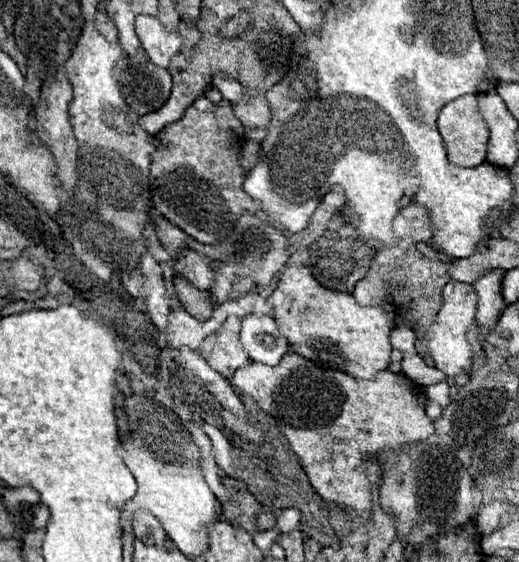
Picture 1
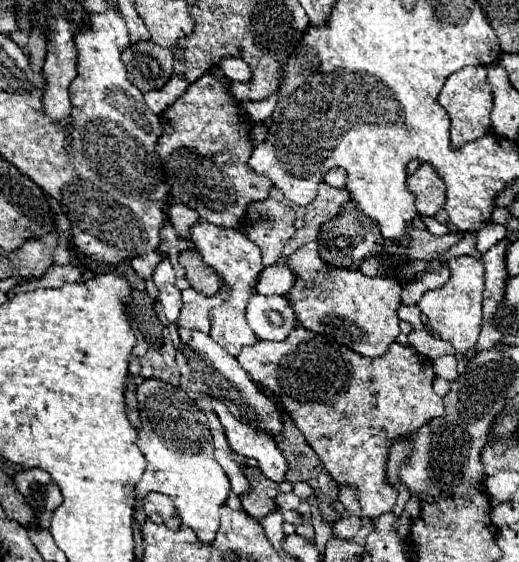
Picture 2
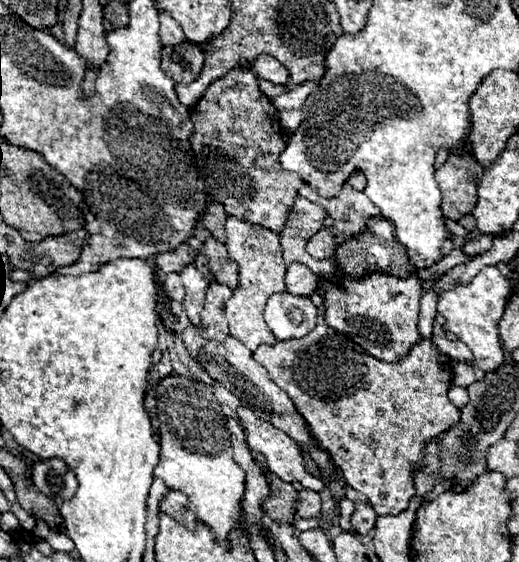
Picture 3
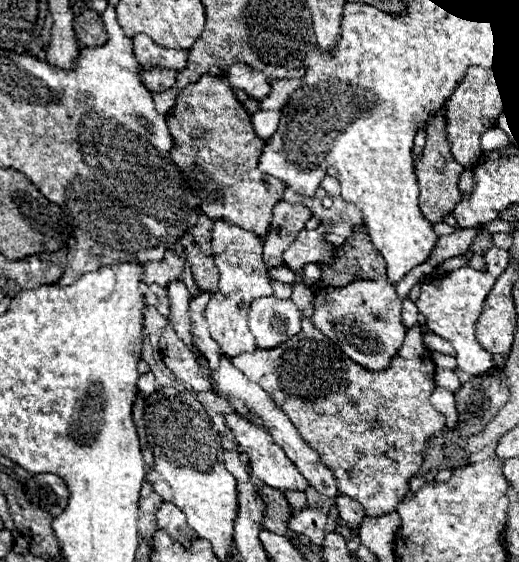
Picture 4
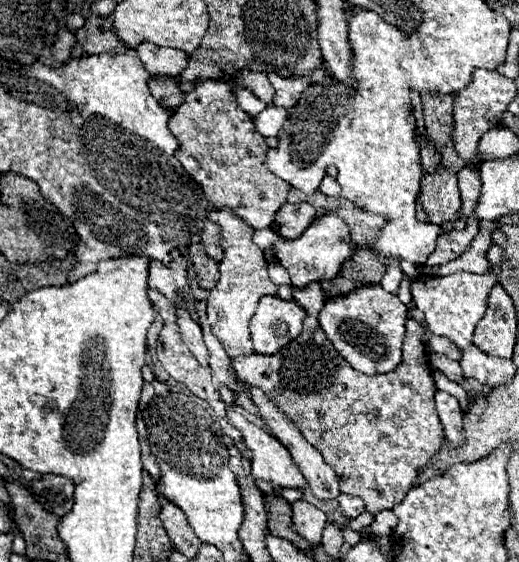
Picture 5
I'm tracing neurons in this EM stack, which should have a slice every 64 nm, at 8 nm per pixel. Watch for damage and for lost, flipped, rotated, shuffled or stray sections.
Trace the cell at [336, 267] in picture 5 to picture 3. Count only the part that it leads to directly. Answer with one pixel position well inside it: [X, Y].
[323, 246]

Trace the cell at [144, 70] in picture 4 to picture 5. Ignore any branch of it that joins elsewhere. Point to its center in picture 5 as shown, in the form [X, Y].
[163, 88]

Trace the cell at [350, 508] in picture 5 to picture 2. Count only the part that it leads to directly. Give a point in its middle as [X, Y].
[347, 528]

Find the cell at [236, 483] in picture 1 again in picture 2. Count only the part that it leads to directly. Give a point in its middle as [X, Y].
[260, 501]

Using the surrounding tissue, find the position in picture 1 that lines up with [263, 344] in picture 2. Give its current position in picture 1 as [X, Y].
[256, 368]

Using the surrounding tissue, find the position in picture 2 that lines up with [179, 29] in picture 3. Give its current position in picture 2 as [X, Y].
[149, 37]

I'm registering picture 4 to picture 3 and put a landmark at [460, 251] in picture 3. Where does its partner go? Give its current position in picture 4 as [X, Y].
[438, 248]

